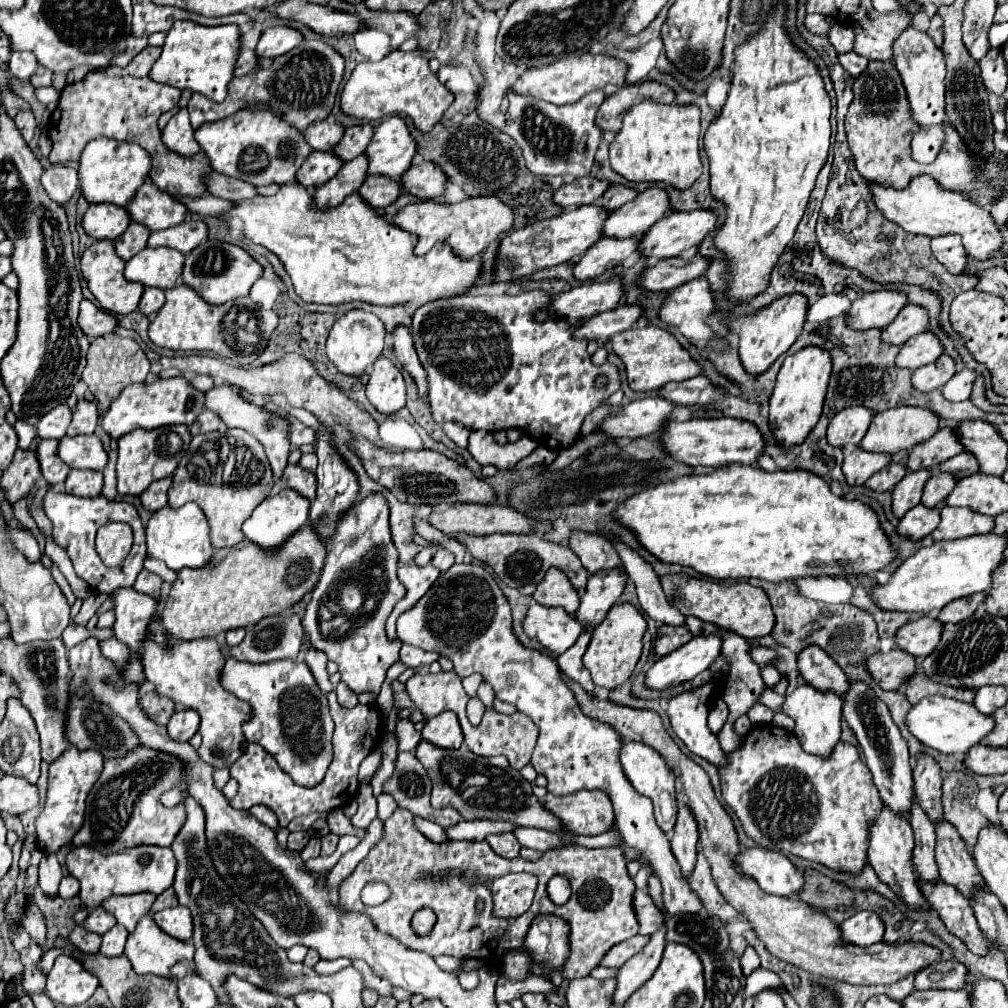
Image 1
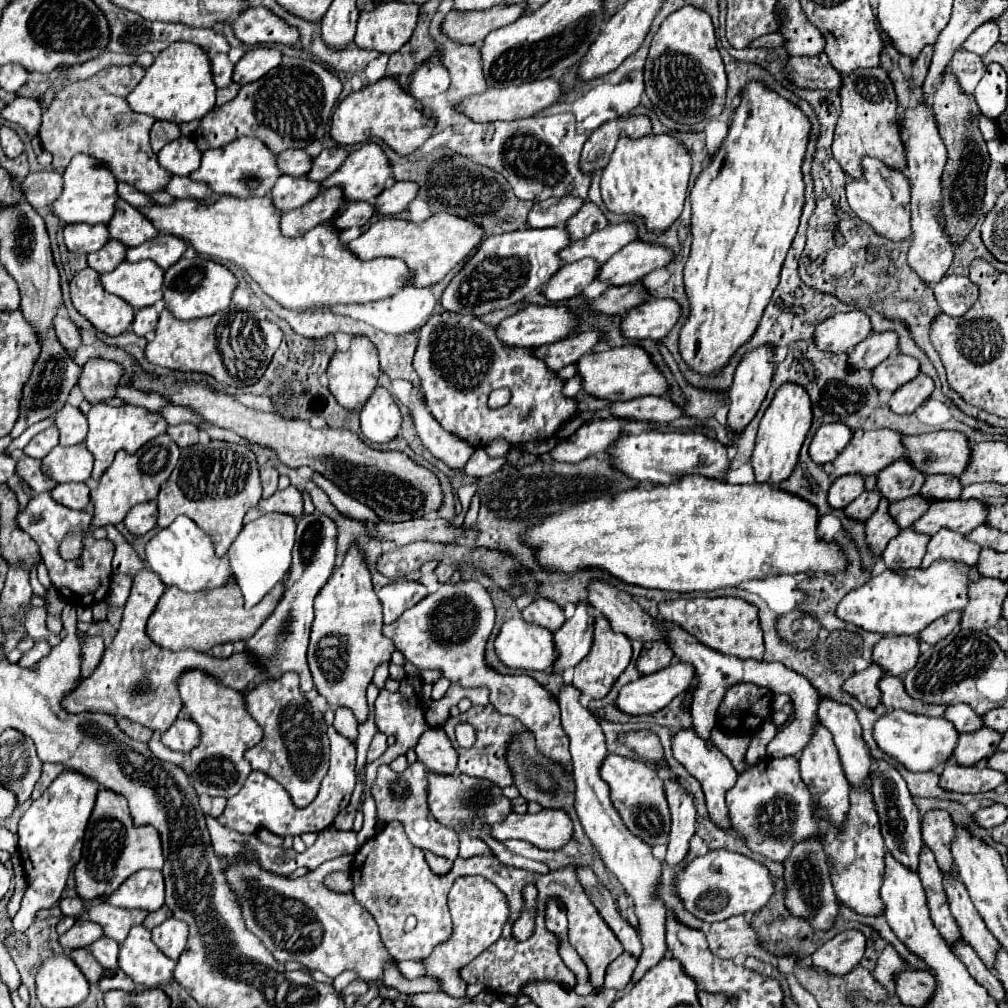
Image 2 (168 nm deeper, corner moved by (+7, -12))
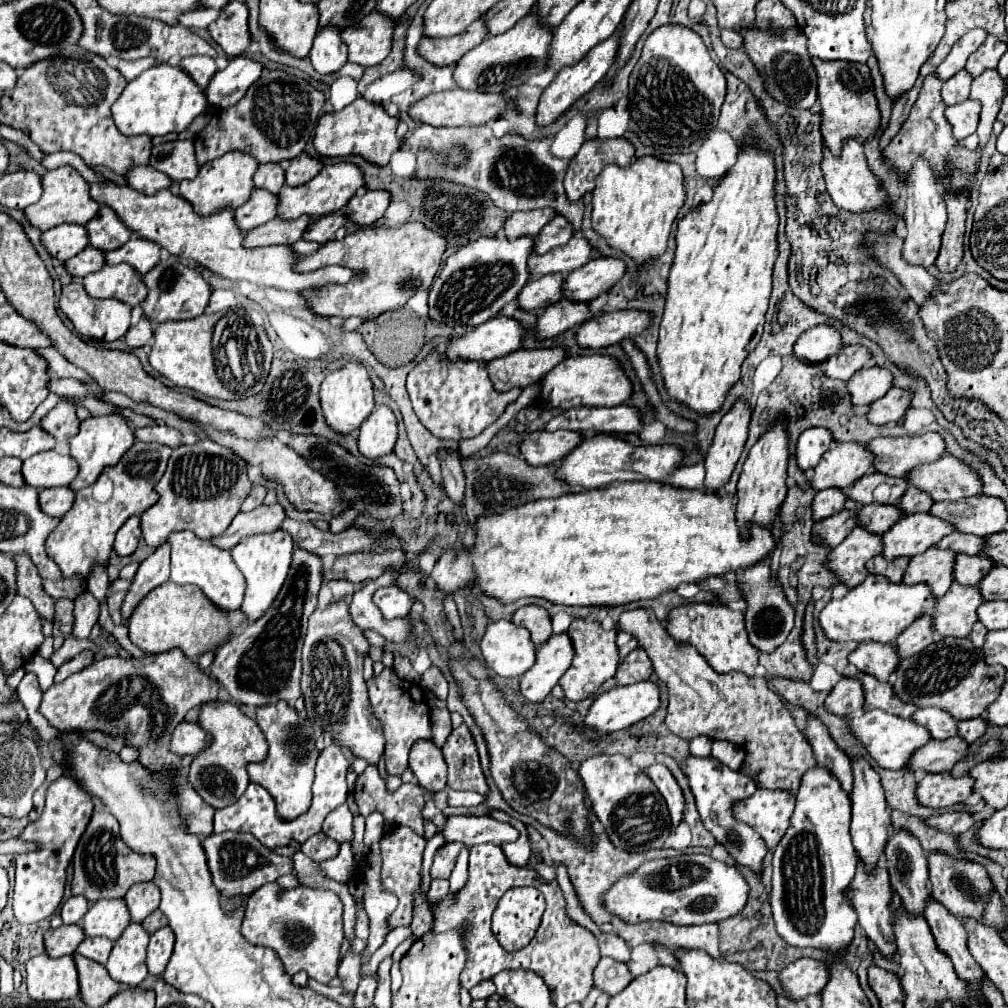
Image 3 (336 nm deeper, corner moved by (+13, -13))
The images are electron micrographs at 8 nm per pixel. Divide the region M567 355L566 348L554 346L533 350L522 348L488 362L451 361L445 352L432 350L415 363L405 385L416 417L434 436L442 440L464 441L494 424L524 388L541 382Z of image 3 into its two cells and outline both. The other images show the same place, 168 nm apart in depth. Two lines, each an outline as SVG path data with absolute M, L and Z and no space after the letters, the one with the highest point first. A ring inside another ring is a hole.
M560 346L518 349L507 356L488 361L488 375L495 390L508 391L516 386L524 389L541 382L567 355L567 349Z
M432 350L415 363L405 385L416 417L434 436L453 441L474 438L494 424L508 404L517 400L523 389L516 386L508 391L495 390L487 366L485 361L451 361L440 350Z

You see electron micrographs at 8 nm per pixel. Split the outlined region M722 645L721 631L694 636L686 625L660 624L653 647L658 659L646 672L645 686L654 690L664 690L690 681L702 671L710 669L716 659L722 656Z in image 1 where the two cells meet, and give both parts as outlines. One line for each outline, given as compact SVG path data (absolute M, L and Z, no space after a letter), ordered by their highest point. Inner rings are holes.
M660 624L656 640L654 641L654 653L656 656L663 657L672 653L675 649L682 647L694 637L686 625L667 625Z
M722 632L697 635L672 653L658 657L647 670L645 686L664 690L690 681L702 671L710 669L722 656Z

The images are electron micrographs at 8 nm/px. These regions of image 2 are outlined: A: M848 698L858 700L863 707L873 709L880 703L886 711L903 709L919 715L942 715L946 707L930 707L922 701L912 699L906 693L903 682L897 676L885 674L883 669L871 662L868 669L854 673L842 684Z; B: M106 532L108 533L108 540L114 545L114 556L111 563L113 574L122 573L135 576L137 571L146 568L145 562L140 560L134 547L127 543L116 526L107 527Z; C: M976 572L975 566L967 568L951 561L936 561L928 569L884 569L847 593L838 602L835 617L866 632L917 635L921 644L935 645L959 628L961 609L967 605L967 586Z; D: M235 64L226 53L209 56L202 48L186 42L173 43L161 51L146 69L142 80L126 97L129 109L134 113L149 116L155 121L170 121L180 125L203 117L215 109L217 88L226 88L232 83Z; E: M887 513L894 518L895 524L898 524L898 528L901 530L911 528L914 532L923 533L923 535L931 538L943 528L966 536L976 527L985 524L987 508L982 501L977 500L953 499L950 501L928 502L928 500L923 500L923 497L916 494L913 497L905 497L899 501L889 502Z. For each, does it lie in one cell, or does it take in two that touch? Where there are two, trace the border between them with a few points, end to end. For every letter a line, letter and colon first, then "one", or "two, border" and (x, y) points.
A: two, border (884, 673), (877, 683), (878, 690), (881, 693), (881, 702)
B: one
C: two, border (960, 611), (954, 610), (944, 613), (928, 624), (917, 635)
D: two, border (209, 56), (211, 77), (216, 88)
E: two, border (930, 502), (921, 515), (911, 527)

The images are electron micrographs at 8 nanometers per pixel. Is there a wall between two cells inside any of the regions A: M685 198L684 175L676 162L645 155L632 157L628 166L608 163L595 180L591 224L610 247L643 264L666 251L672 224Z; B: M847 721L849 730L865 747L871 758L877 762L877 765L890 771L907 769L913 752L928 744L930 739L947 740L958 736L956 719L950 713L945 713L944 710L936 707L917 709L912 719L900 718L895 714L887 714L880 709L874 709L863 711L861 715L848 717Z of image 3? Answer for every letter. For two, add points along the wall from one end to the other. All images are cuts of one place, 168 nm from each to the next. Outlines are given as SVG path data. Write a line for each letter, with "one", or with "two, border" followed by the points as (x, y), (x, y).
A: one
B: two, border (910, 719), (923, 725), (928, 730), (931, 738)

